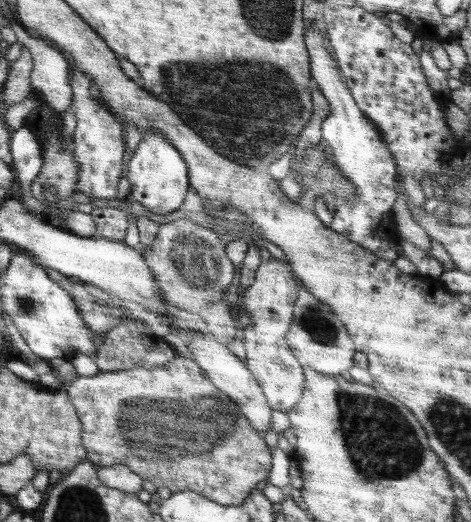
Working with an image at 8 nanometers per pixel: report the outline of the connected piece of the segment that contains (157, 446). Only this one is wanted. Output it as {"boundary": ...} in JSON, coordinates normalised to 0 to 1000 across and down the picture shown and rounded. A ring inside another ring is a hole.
{"boundary":[[[372,676],[372,690],[363,690],[355,699],[331,703],[329,707],[291,703],[287,707],[272,707],[270,711],[210,713],[206,718],[195,720],[166,720],[159,730],[140,734],[134,745],[155,774],[174,820],[172,837],[185,866],[183,879],[195,883],[206,895],[259,887],[274,895],[282,906],[295,910],[299,918],[329,925],[333,933],[355,933],[365,944],[401,937],[439,956],[456,960],[456,964],[480,969],[514,966],[524,956],[524,950],[541,937],[546,925],[554,920],[567,920],[571,900],[577,893],[580,862],[567,854],[561,839],[541,826],[541,820],[533,818],[529,807],[507,785],[505,776],[480,753],[461,745],[459,738],[452,738],[437,711],[431,711],[418,699],[418,693],[397,688],[397,684],[384,684],[384,680]],[[338,868],[384,868],[384,883],[367,883],[367,891],[363,891],[363,883],[338,883],[338,898],[316,898],[312,895],[312,883],[287,879],[287,875],[338,875]]]}

